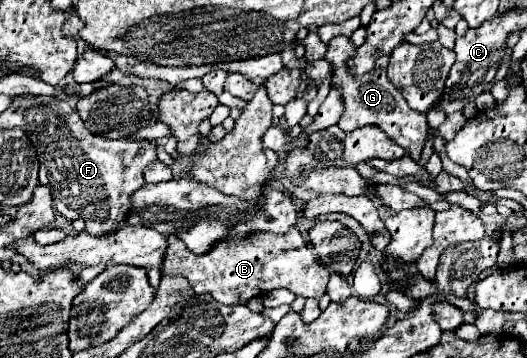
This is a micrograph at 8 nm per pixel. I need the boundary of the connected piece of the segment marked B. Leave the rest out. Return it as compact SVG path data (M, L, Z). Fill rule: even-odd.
M296 226L284 236L256 234L240 242L226 240L204 256L190 252L180 238L168 236L168 250L160 270L164 276L186 276L196 294L210 294L214 300L228 306L248 304L250 298L262 296L274 288L286 288L296 296L320 300L326 294L326 284L330 280L330 270L314 258L312 248Z

